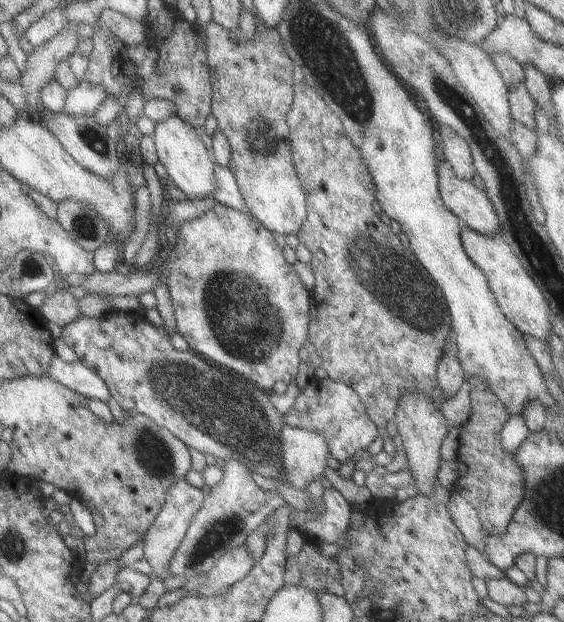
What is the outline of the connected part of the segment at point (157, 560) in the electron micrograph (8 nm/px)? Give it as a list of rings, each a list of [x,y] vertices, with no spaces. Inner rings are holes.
[[[179,479],[169,486],[164,498],[164,504],[149,525],[145,537],[141,540],[142,558],[151,568],[149,574],[157,574],[159,578],[165,578],[169,558],[171,558],[173,551],[177,548],[181,539],[183,539],[189,520],[194,516],[195,512],[198,512],[203,499],[204,494],[200,491],[200,488],[189,485],[184,479]]]

